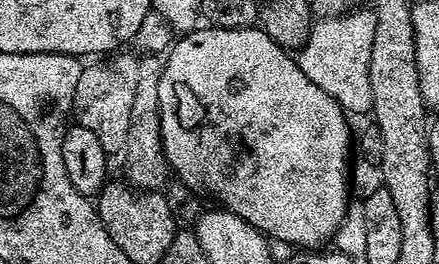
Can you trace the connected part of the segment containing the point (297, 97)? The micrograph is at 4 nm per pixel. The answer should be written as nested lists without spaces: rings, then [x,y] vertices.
[[[197,28],[191,32],[185,33],[183,36],[177,37],[173,41],[170,49],[167,51],[165,62],[165,71],[162,72],[161,84],[158,86],[158,104],[160,105],[161,120],[161,140],[164,141],[165,160],[168,161],[171,173],[180,177],[180,182],[184,186],[189,186],[196,194],[209,194],[212,198],[217,198],[217,203],[222,204],[223,209],[234,212],[238,216],[242,216],[242,220],[246,220],[246,224],[250,224],[254,228],[258,228],[264,233],[264,237],[277,242],[288,242],[293,248],[320,248],[323,242],[331,243],[335,239],[336,231],[344,222],[344,214],[348,211],[350,195],[348,195],[348,149],[353,149],[354,138],[350,133],[350,122],[346,117],[346,112],[338,105],[333,98],[329,98],[326,92],[322,92],[322,88],[318,88],[318,84],[314,84],[314,80],[309,80],[306,72],[302,72],[302,68],[297,64],[295,57],[289,51],[283,50],[278,44],[274,44],[274,40],[270,40],[270,36],[266,36],[263,30],[259,28],[249,28],[247,30],[217,30],[215,28]]]

